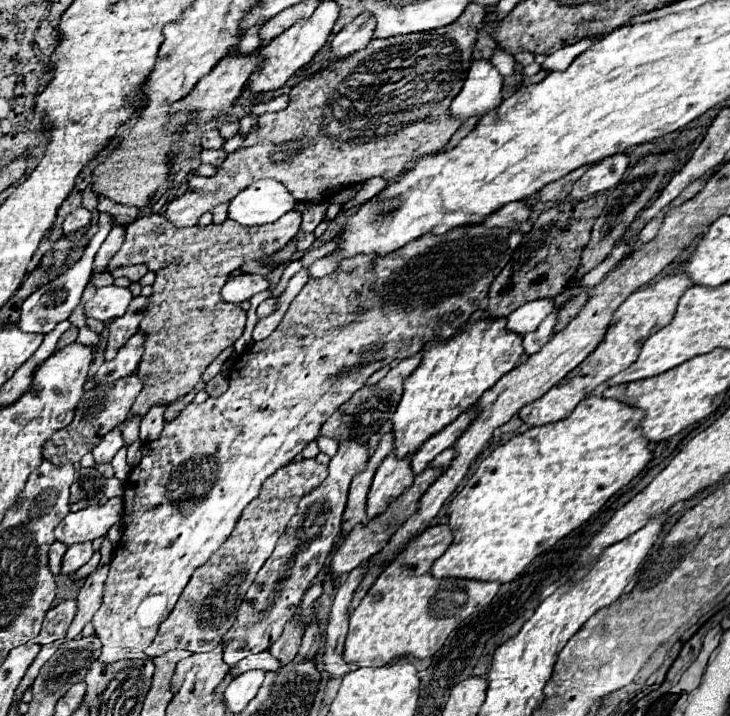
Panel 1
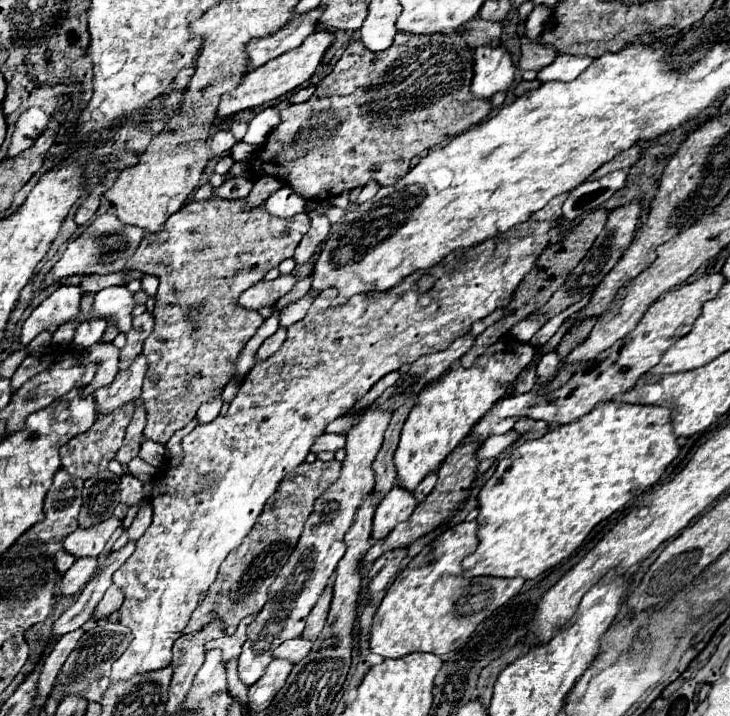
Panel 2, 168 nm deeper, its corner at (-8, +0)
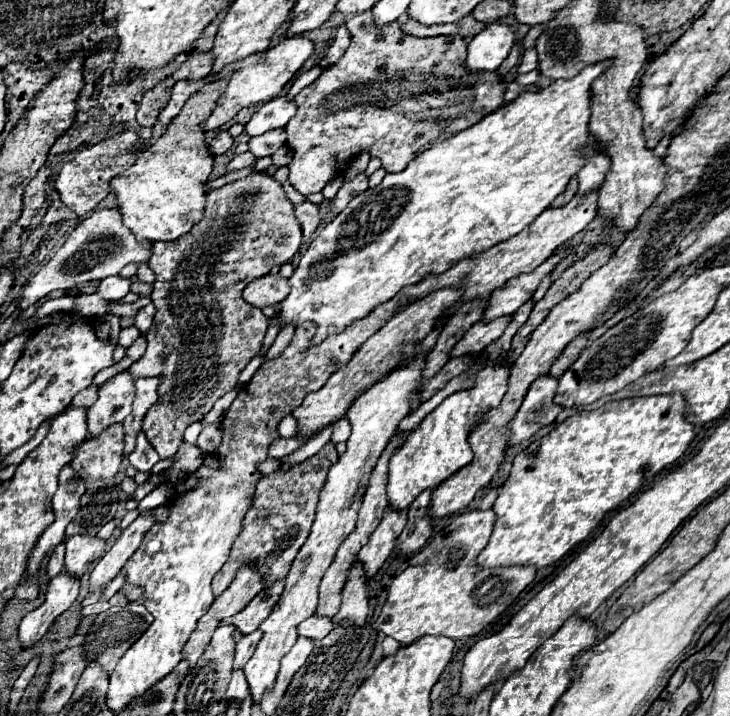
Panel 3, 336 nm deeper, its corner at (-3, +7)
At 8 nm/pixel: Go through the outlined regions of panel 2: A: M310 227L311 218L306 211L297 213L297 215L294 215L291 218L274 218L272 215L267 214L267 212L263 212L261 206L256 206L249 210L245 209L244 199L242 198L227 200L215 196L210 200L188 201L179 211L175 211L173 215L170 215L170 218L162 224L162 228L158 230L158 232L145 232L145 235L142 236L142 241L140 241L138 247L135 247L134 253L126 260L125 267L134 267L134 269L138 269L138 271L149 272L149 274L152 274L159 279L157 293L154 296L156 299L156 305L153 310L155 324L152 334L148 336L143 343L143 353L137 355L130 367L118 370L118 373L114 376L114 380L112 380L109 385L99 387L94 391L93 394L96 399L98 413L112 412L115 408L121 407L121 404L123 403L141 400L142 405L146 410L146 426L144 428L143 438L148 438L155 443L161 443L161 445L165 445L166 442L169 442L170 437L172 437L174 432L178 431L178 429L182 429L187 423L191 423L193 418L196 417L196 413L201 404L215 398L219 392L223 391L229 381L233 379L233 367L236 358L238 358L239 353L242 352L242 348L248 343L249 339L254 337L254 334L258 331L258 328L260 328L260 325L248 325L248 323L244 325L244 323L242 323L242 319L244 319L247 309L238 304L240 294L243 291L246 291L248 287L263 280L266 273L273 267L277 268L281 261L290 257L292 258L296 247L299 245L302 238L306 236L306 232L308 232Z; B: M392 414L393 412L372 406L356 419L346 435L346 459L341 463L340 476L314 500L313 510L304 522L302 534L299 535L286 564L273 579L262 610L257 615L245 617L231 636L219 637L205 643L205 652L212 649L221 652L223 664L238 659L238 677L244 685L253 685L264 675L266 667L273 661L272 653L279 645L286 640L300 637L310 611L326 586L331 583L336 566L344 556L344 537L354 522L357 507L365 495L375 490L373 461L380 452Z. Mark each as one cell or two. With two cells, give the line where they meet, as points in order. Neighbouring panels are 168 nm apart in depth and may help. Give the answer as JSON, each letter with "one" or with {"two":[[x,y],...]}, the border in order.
{"A":{"two":[[143,352],[147,366],[140,389],[140,399]]},"B":{"two":[[257,617],[245,629],[246,637],[241,644],[238,658]]}}

